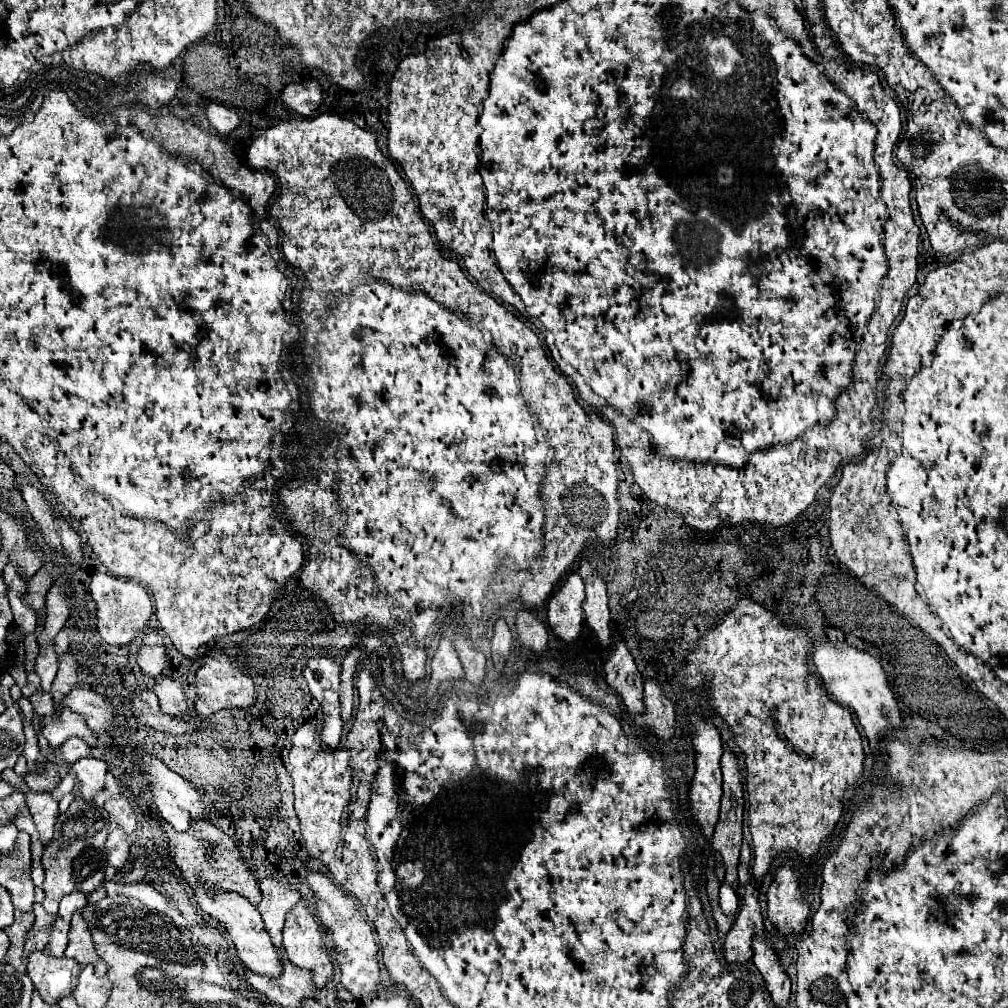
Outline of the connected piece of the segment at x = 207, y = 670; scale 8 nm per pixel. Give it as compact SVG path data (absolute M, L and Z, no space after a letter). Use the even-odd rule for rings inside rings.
M211 651L204 658L204 666L198 670L196 676L196 714L206 720L210 718L214 712L230 708L230 710L238 710L238 708L252 708L256 704L256 684L250 676L246 676L234 662L230 662L230 658L223 652Z

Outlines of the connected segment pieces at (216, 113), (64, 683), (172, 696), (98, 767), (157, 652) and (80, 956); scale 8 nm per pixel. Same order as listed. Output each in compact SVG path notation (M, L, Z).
M210 104L206 110L206 116L210 120L210 124L220 132L220 134L228 134L234 128L238 128L240 118L236 114L236 110L224 106L224 104Z
M70 652L60 656L60 668L56 674L56 680L52 684L52 698L54 698L54 706L60 712L62 710L62 698L76 686L76 662L74 656Z
M162 678L156 686L154 692L160 700L160 708L176 718L184 718L190 720L190 712L188 712L188 702L186 702L186 694L184 688L178 680L174 678Z
M82 758L72 764L72 772L76 774L80 792L86 800L94 800L96 794L104 790L106 770L108 770L108 764L96 758Z
M144 638L142 646L138 650L138 664L140 664L142 672L148 676L160 676L166 668L166 662L168 662L168 654L166 654L164 644L148 646L146 638Z
M74 912L72 916L72 926L70 926L70 942L66 948L66 956L68 958L76 958L82 966L84 964L92 964L96 968L98 976L106 974L106 962L102 962L102 958L98 956L92 936L90 936L90 928L86 926L86 920L82 918L82 912Z

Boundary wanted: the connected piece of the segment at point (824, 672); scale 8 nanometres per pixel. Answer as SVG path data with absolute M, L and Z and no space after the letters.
M816 640L816 646L812 648L810 658L826 690L830 692L830 696L838 704L848 706L856 714L860 726L864 728L872 744L878 742L882 732L900 726L900 710L896 706L892 690L888 688L886 674L874 656L870 656L868 652L860 652L850 644L838 644L838 642L834 644L830 640Z

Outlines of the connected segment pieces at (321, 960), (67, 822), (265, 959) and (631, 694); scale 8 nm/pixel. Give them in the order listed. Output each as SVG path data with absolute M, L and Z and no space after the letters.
M302 898L286 916L284 948L288 960L300 968L314 972L314 984L324 986L332 976L330 950L322 946L322 926L312 916L308 902Z
M76 796L76 800L70 804L70 808L58 816L54 838L48 842L42 866L46 872L44 878L44 892L46 898L42 902L44 910L48 914L58 912L58 902L70 892L94 892L96 884L104 882L104 870L106 870L106 838L108 838L108 826L110 826L110 814L96 806L94 802L86 802L82 796Z
M200 886L194 890L196 894L196 902L200 904L200 908L210 914L214 920L218 920L220 924L226 926L226 930L230 932L230 938L238 950L238 956L240 960L244 962L244 966L254 972L254 974L260 974L260 976L266 976L266 978L278 978L278 974L282 974L282 960L284 958L284 950L282 946L274 946L270 942L270 936L264 928L264 922L262 922L262 916L258 914L258 910L242 896L238 896L236 892L218 892L214 898L210 898L206 894L206 888Z
M616 640L612 656L604 664L606 682L622 696L630 714L642 712L642 674L638 672L634 658L624 646L624 640Z

